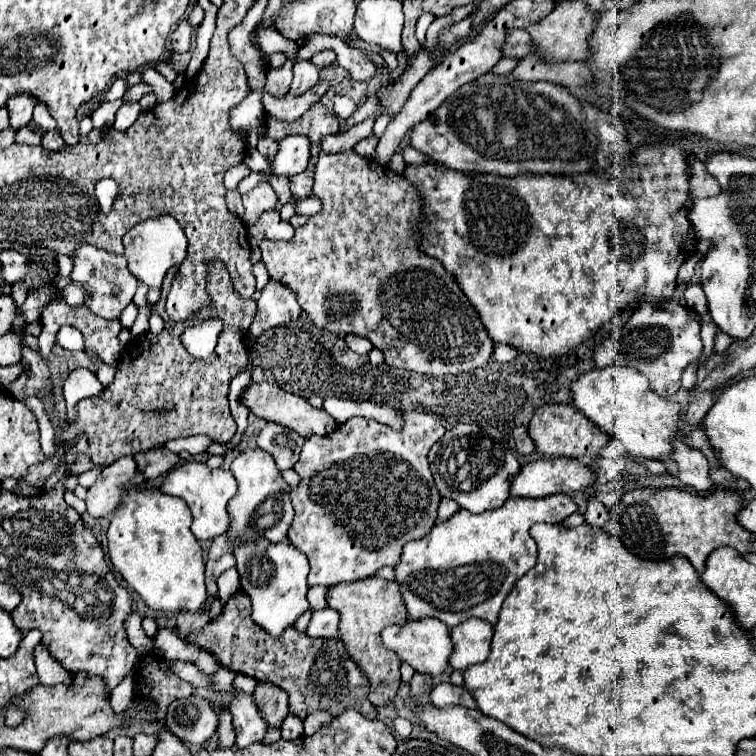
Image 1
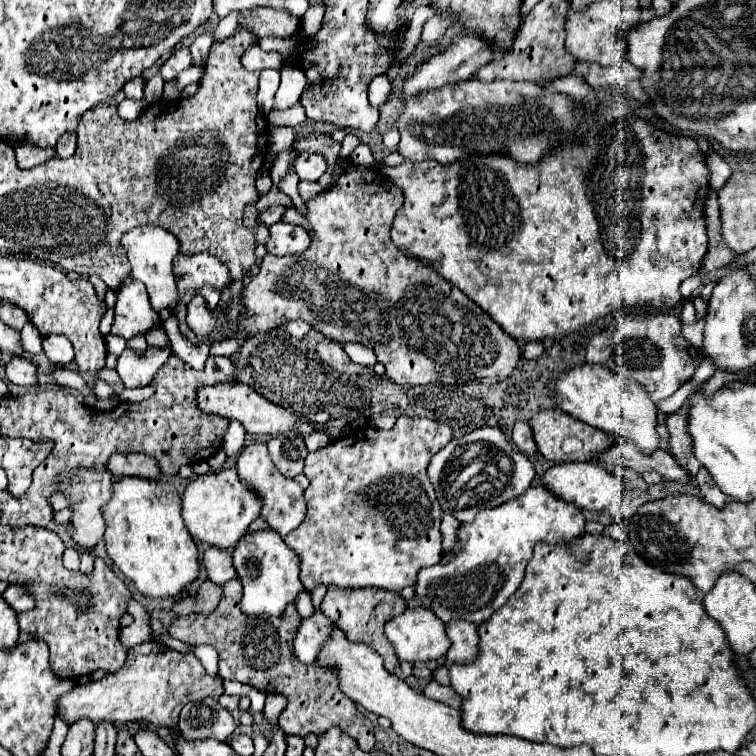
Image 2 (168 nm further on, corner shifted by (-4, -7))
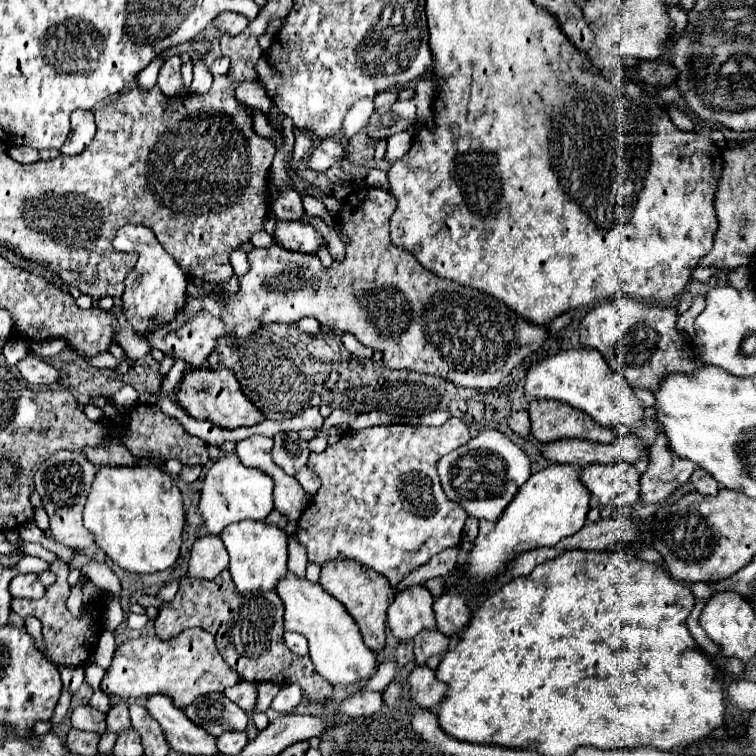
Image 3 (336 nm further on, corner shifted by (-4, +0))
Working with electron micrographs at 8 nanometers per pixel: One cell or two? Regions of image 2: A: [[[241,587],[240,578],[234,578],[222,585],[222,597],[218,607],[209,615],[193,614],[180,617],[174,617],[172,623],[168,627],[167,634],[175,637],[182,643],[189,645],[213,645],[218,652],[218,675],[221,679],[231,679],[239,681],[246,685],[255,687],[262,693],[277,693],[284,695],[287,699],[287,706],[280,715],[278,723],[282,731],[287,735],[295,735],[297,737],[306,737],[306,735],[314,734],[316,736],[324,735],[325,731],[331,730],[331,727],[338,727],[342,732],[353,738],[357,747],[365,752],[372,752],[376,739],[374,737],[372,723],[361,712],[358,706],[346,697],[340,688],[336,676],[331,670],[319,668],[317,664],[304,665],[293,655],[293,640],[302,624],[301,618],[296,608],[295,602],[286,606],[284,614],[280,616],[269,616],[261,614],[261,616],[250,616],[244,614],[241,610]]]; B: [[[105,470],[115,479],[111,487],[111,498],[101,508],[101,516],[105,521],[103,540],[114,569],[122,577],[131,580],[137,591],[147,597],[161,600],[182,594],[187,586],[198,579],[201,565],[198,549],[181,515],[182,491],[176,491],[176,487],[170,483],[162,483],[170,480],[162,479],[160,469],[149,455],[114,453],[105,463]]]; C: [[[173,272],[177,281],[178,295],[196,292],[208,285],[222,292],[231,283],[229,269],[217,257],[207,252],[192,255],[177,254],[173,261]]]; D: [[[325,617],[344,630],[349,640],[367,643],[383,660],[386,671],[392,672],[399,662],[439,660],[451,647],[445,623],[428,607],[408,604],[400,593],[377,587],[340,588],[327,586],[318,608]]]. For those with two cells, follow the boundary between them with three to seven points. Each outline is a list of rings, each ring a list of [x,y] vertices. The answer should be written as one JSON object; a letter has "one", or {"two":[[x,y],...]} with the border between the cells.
{"A":"one","B":{"two":[[115,479],[127,475],[161,479]]},"C":"one","D":{"two":[[408,604],[402,611],[392,616],[384,626],[384,634],[399,661]]}}

